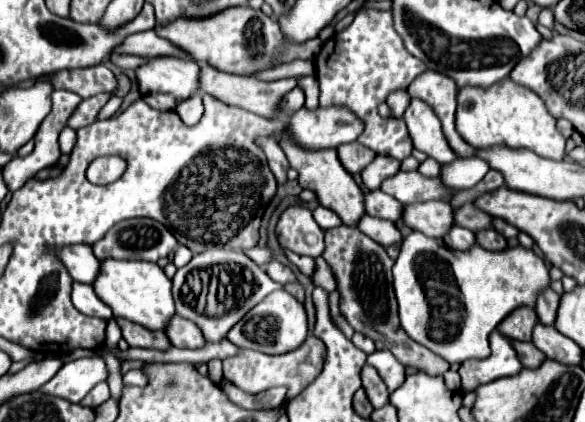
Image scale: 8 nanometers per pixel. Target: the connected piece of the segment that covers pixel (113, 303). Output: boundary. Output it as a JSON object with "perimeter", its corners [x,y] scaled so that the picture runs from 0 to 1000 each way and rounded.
{"perimeter":[[[178,614],[171,618],[171,647],[157,671],[171,713],[178,713],[195,751],[229,761],[250,780],[280,780],[280,770],[297,746],[294,671],[267,623],[253,618],[212,618],[212,614]]]}

